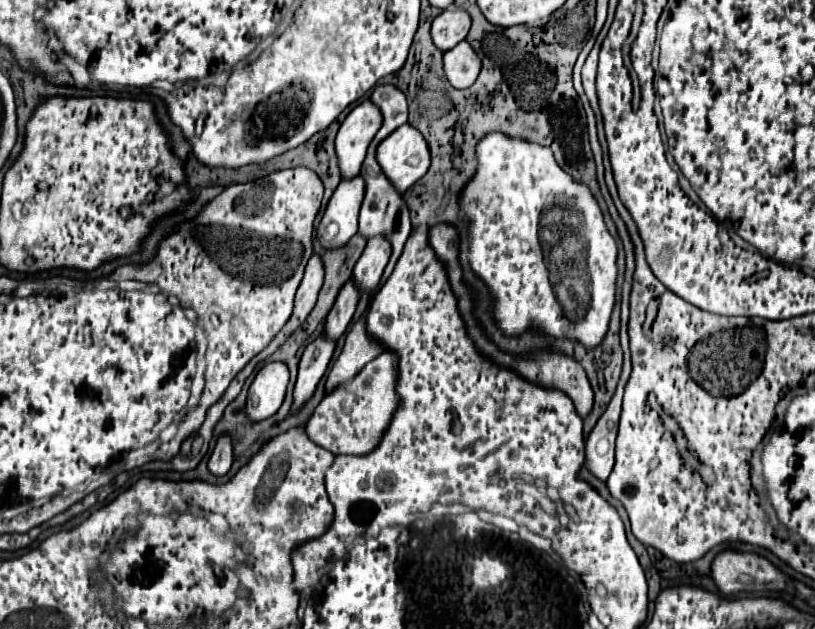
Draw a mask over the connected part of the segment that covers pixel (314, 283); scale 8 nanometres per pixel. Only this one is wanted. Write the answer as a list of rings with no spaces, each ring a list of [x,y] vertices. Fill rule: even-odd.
[[[312,256],[312,258],[308,260],[308,264],[306,264],[304,278],[302,278],[302,282],[300,282],[300,286],[298,286],[298,292],[296,292],[296,304],[294,304],[294,314],[292,314],[292,318],[290,318],[288,324],[280,330],[280,334],[270,342],[270,346],[268,346],[264,352],[260,352],[260,356],[252,358],[250,364],[238,374],[236,390],[240,388],[240,384],[252,374],[252,370],[254,370],[260,362],[264,362],[270,354],[274,354],[274,352],[296,332],[296,328],[300,328],[300,324],[304,324],[306,316],[312,312],[312,308],[314,308],[314,304],[316,304],[316,296],[318,296],[318,292],[320,292],[320,288],[322,288],[322,280],[324,280],[322,262],[320,262],[318,256]]]

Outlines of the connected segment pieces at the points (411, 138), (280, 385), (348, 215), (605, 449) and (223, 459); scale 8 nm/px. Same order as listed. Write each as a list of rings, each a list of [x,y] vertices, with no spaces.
[[[404,124],[378,144],[376,160],[396,192],[402,194],[428,172],[430,152],[424,136]]]
[[[282,362],[266,364],[254,378],[248,390],[246,416],[252,424],[258,424],[278,412],[288,386],[288,366]]]
[[[360,176],[352,180],[342,180],[338,184],[320,222],[320,226],[326,226],[330,222],[336,222],[340,226],[338,238],[332,240],[326,246],[326,250],[342,248],[358,232],[358,210],[360,210],[362,198],[364,198],[364,180]]]
[[[624,338],[624,370],[616,388],[616,394],[612,398],[612,402],[608,404],[606,412],[600,416],[600,420],[596,422],[594,430],[590,432],[590,436],[586,438],[586,460],[584,466],[588,468],[588,472],[592,476],[596,476],[598,480],[606,482],[606,478],[612,472],[614,466],[614,440],[618,434],[618,418],[620,418],[620,406],[622,406],[622,394],[624,394],[624,386],[628,382],[630,376],[630,348],[628,342]]]
[[[220,436],[216,442],[216,448],[208,460],[208,470],[214,476],[226,476],[232,466],[232,444],[228,436]]]

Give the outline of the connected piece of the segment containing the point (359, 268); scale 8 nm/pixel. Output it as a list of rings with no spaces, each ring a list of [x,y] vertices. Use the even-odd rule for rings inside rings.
[[[382,236],[368,240],[350,278],[360,292],[368,292],[368,294],[374,292],[374,288],[380,284],[388,258],[390,258],[390,244]]]

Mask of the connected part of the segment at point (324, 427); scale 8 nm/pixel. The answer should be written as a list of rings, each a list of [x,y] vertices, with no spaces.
[[[382,352],[378,358],[368,362],[358,376],[324,396],[306,422],[308,438],[332,454],[366,454],[376,448],[396,410],[396,374],[396,356],[390,352]]]

